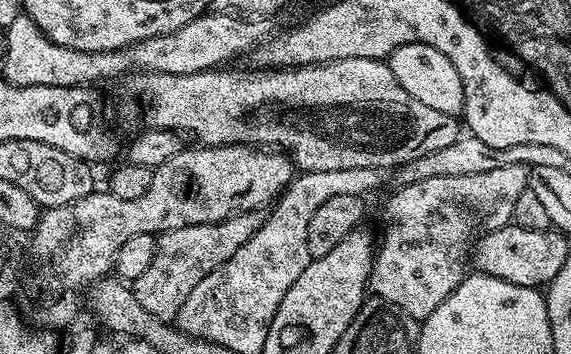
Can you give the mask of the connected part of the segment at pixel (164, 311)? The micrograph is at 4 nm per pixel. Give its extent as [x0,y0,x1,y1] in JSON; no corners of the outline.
[134,209,266,320]

